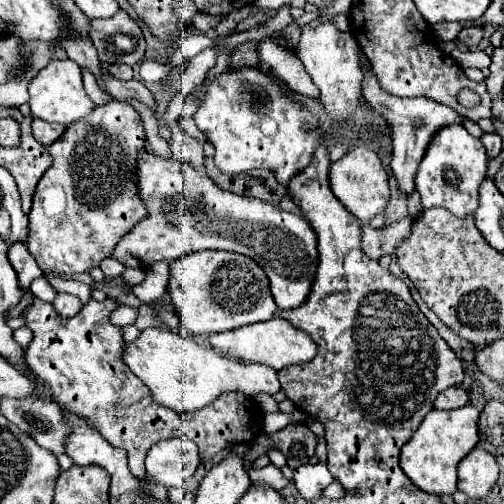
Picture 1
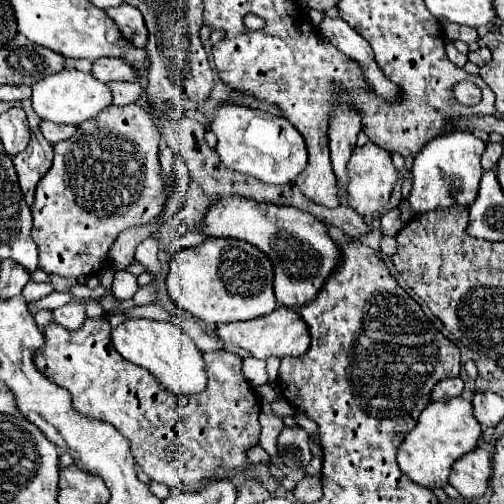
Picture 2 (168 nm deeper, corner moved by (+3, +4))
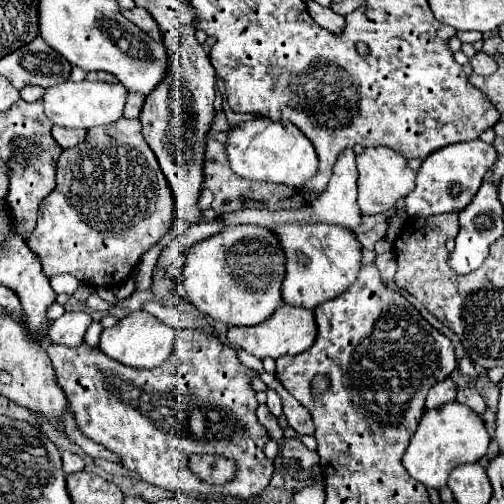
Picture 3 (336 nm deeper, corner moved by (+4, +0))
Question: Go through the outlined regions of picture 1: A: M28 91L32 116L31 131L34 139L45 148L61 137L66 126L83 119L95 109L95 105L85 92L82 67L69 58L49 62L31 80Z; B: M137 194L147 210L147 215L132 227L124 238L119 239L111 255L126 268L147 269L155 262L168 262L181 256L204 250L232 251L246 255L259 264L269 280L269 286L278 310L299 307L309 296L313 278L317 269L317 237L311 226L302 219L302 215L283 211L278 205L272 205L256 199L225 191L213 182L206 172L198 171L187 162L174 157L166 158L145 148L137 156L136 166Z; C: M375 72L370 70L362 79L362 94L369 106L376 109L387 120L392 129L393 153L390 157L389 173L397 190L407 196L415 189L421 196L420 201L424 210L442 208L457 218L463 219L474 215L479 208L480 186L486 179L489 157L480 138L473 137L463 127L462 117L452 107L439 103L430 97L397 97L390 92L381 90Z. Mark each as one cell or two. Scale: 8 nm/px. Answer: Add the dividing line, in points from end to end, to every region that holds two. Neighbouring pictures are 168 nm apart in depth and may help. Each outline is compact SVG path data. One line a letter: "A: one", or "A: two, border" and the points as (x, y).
A: two, border (32, 118), (60, 122), (65, 126)
B: one
C: two, border (461, 124), (452, 122), (442, 126), (430, 138), (415, 171), (415, 188)

